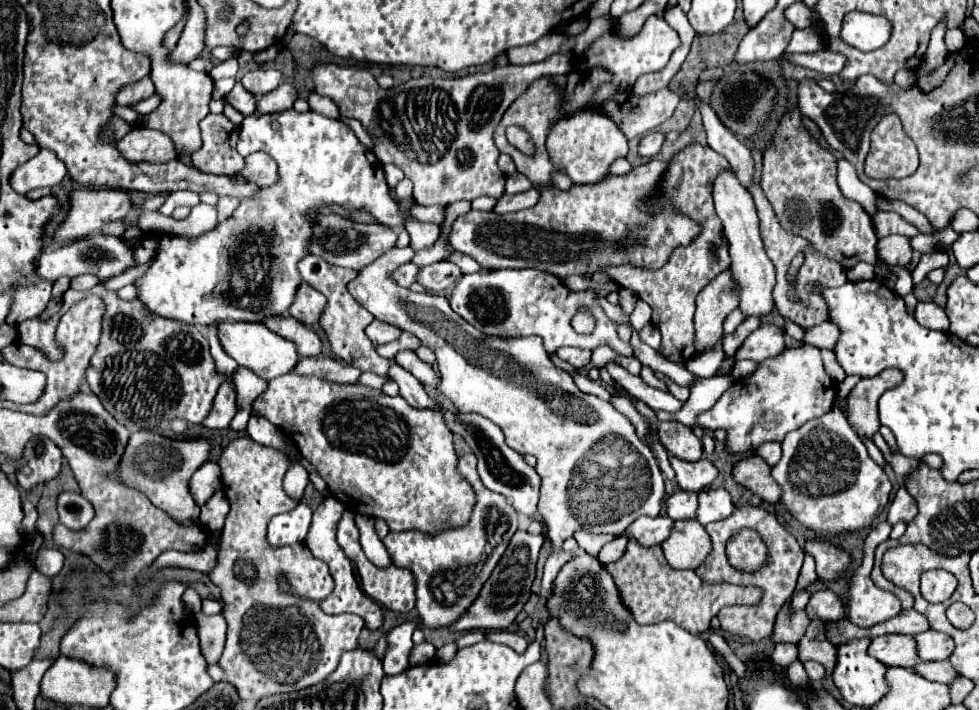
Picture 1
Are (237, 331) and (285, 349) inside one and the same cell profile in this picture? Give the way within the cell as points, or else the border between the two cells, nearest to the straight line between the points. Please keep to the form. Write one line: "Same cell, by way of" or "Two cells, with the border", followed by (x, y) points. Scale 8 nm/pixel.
Same cell, by way of (272, 349)

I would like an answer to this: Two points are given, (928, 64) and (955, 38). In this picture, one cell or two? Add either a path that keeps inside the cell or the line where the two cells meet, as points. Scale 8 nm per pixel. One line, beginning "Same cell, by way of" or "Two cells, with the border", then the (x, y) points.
Two cells, with the border (948, 29), (946, 31), (944, 41), (947, 50), (950, 53)

